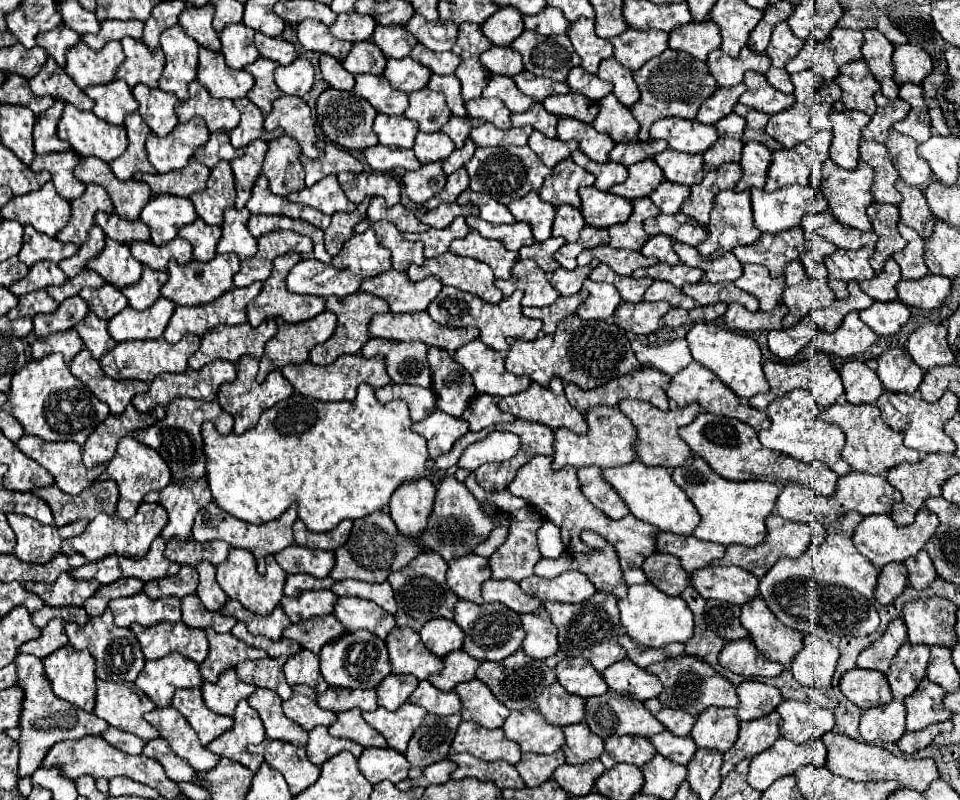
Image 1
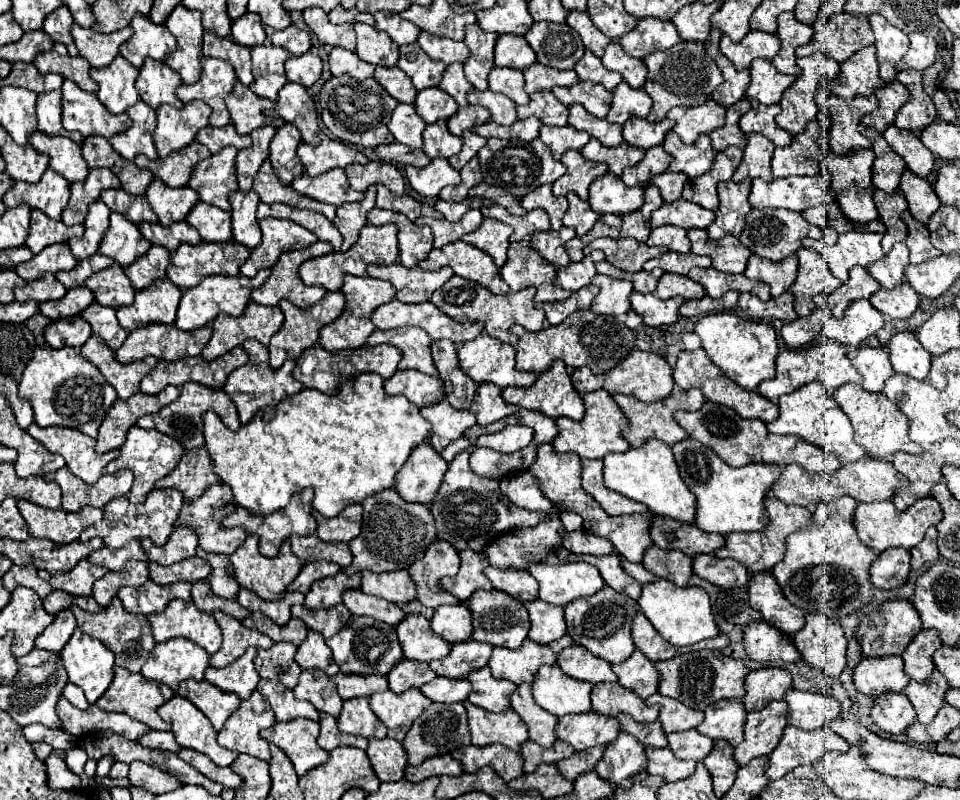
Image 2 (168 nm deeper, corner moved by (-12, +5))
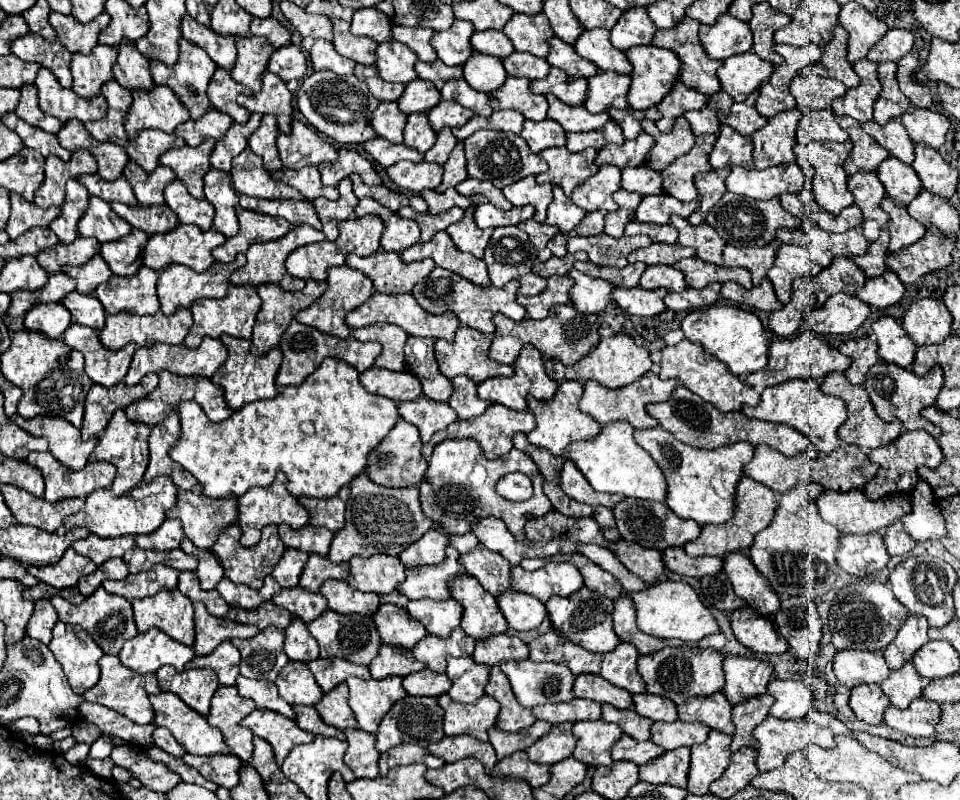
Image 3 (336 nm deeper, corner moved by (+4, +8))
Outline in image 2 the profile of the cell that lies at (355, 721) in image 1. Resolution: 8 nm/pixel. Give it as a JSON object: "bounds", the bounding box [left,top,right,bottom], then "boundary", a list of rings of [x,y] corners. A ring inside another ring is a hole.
{"bounds":[338,698,386,738],"boundary":[[[352,698],[344,702],[342,714],[338,716],[338,730],[352,736],[386,738],[386,726],[370,710],[368,698]]]}

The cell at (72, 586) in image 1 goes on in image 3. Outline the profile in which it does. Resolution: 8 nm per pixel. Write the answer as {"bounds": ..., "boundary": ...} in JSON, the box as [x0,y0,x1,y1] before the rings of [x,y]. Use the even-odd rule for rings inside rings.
{"bounds":[28,547,96,589],"boundary":[[[72,547],[54,565],[44,565],[44,567],[32,565],[32,567],[28,567],[28,573],[32,573],[40,581],[44,581],[56,589],[74,587],[78,583],[80,575],[88,575],[92,571],[96,571],[96,565],[88,557],[76,555],[76,551]]]}

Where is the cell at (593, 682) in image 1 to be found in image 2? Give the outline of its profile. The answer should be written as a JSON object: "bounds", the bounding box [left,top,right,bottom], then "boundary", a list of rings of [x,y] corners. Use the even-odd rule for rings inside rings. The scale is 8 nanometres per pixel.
{"bounds":[558,646,616,684],"boundary":[[[572,646],[566,648],[558,654],[558,664],[560,668],[576,678],[576,680],[584,680],[590,684],[598,684],[598,682],[616,682],[616,674],[612,672],[612,664],[606,660],[600,660],[598,656],[594,656],[590,650],[586,650],[584,646]]]}

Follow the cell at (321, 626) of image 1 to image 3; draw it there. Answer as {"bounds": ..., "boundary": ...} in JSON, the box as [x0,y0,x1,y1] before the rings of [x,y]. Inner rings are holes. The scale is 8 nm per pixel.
{"bounds":[272,587,326,623],"boundary":[[[304,587],[282,589],[278,595],[272,597],[272,601],[278,607],[288,609],[294,617],[300,617],[304,623],[310,623],[326,611],[326,599],[320,593],[312,593]]]}

